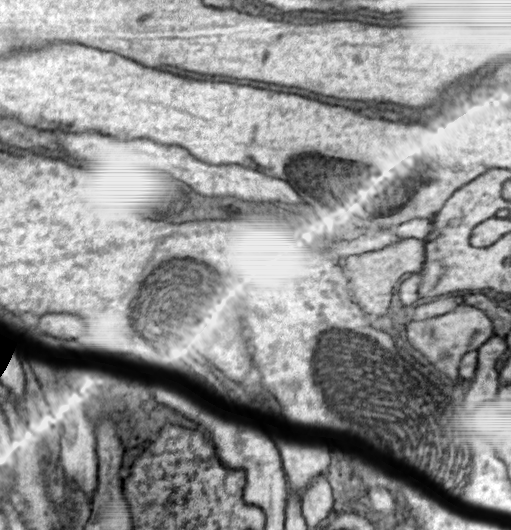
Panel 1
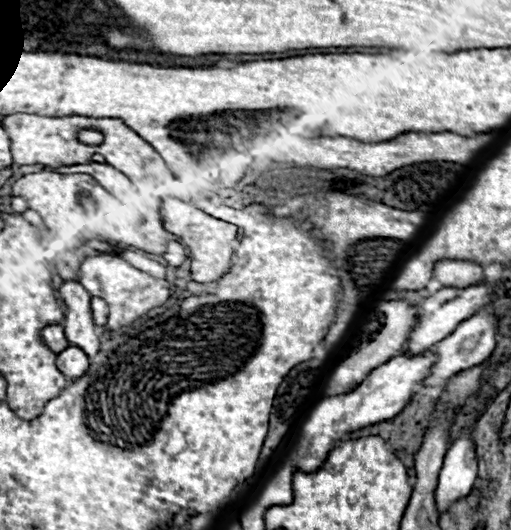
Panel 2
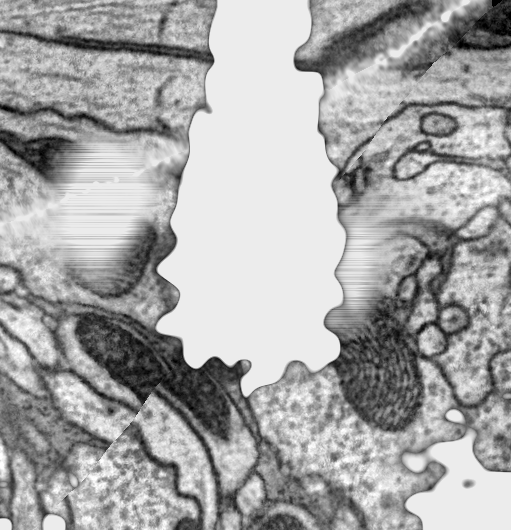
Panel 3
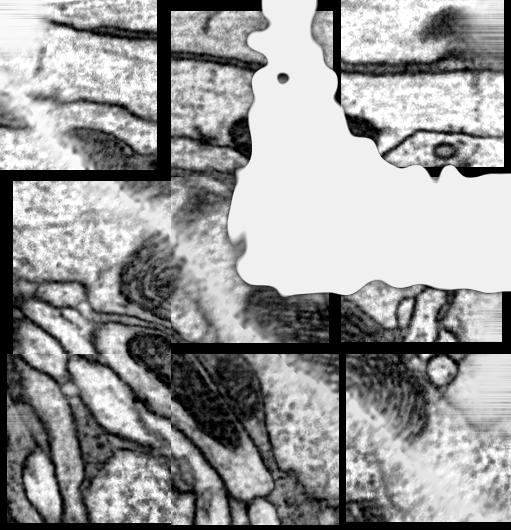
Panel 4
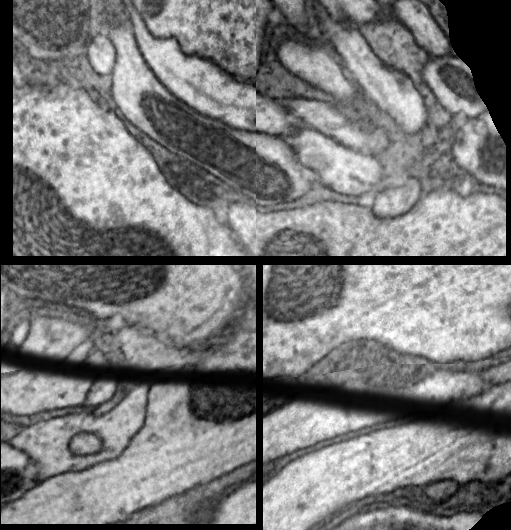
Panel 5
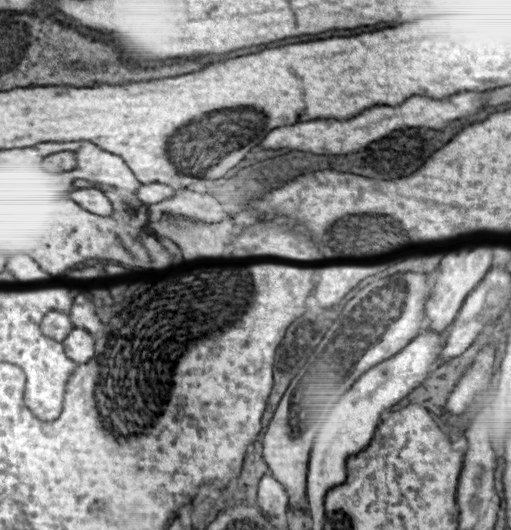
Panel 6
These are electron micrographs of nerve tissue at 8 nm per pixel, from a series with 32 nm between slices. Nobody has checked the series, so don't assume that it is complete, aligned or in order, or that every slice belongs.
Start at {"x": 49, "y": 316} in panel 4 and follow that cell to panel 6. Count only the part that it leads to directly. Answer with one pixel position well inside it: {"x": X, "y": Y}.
{"x": 459, "y": 272}

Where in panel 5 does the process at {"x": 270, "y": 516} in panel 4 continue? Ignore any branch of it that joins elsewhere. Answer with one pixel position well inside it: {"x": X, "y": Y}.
{"x": 101, "y": 54}

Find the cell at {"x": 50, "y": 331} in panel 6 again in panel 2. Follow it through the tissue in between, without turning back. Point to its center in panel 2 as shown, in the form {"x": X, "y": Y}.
{"x": 53, "y": 337}

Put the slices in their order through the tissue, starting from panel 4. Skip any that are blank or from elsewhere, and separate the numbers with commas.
4, 2, 1, 3, 6, 5

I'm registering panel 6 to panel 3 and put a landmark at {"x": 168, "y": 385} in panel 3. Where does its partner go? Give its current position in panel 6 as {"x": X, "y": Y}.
{"x": 347, "y": 373}

